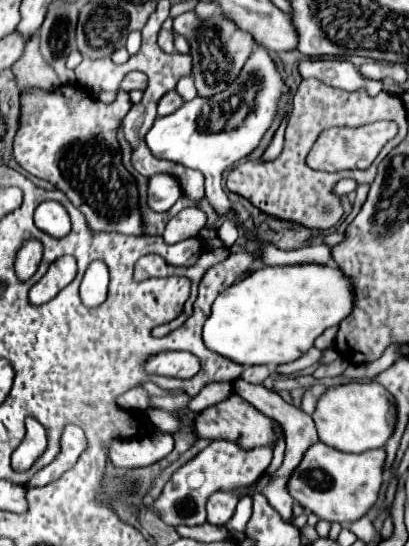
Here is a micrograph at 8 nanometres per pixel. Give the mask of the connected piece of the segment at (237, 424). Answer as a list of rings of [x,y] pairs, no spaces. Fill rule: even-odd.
[[[232,393],[222,403],[212,405],[212,407],[208,407],[202,413],[196,415],[194,433],[196,433],[198,439],[212,439],[212,441],[226,439],[226,441],[232,441],[232,443],[240,445],[242,449],[254,449],[254,447],[262,447],[270,439],[278,439],[280,429],[272,429],[272,419],[270,417],[266,417],[264,413],[254,409],[254,405],[244,401],[238,393]]]

